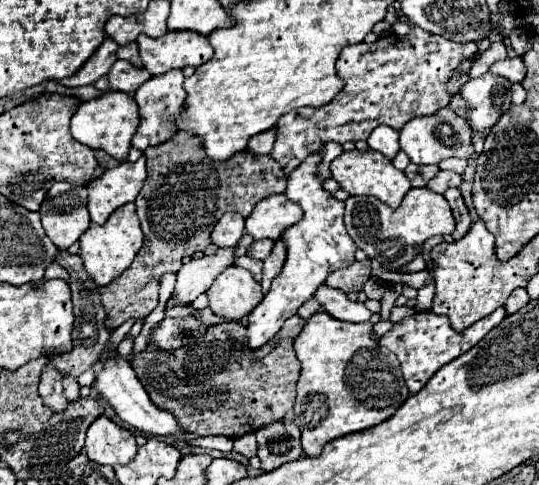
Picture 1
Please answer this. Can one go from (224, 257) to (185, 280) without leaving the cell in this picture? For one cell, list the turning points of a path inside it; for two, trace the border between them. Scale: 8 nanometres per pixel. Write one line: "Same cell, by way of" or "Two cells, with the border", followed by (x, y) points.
Same cell, by way of (202, 272)

